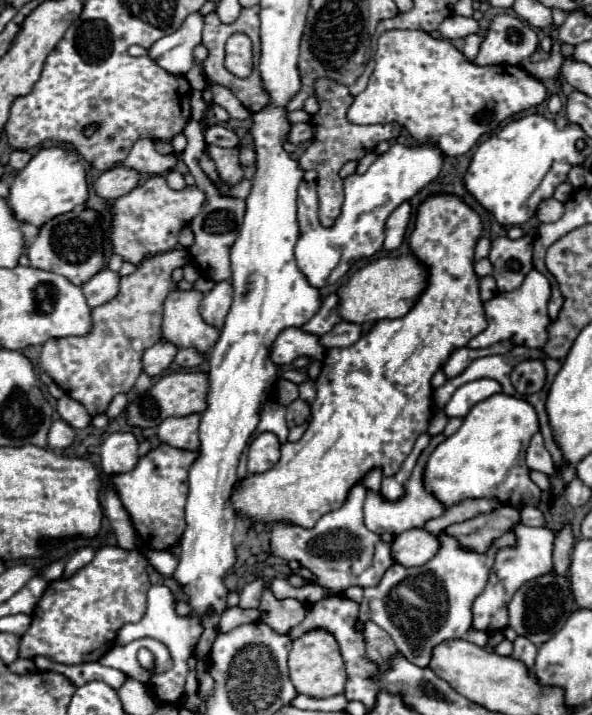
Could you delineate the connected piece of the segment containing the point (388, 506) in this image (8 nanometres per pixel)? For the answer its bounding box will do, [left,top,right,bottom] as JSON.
[365,435,447,537]

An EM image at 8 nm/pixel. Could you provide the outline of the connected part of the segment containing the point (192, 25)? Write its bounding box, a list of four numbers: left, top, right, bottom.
[128,11,205,75]

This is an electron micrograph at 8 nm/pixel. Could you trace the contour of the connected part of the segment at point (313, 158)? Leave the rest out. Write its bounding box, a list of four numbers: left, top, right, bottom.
[299,61,401,225]

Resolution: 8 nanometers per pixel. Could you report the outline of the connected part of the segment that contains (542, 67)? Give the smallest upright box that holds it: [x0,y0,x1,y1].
[524,27,563,88]

